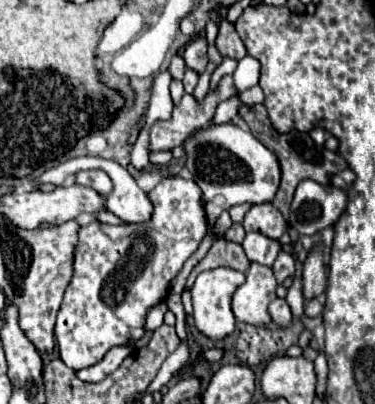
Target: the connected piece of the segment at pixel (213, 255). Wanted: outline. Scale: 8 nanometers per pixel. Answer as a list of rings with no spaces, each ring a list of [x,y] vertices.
[[[219,238],[219,240],[211,246],[209,254],[193,268],[193,272],[191,272],[188,277],[185,288],[189,290],[192,288],[195,276],[197,276],[199,272],[211,270],[211,268],[219,268],[219,266],[227,266],[227,268],[235,268],[235,270],[241,270],[241,272],[243,272],[243,270],[249,268],[249,260],[247,260],[245,252],[241,250],[241,246],[239,246],[237,242]]]

